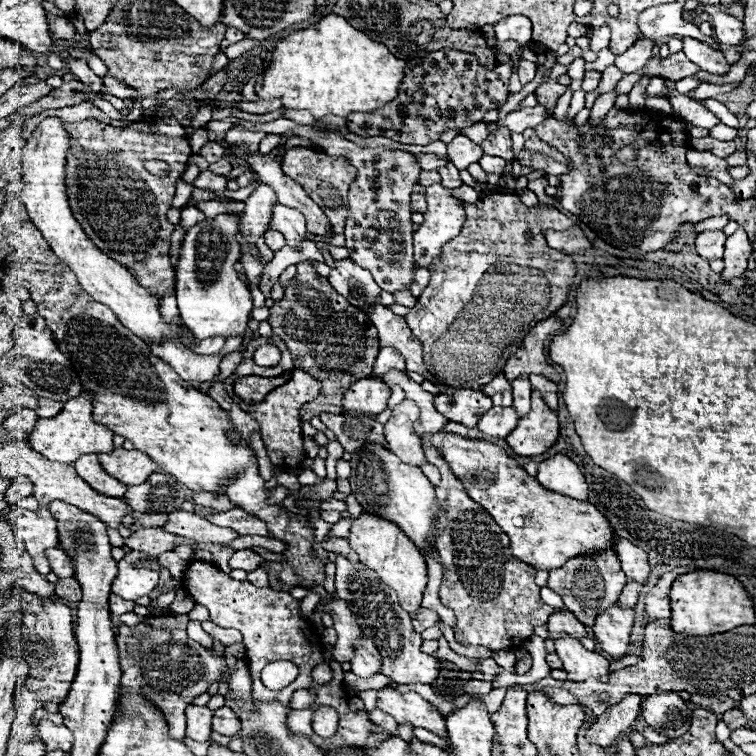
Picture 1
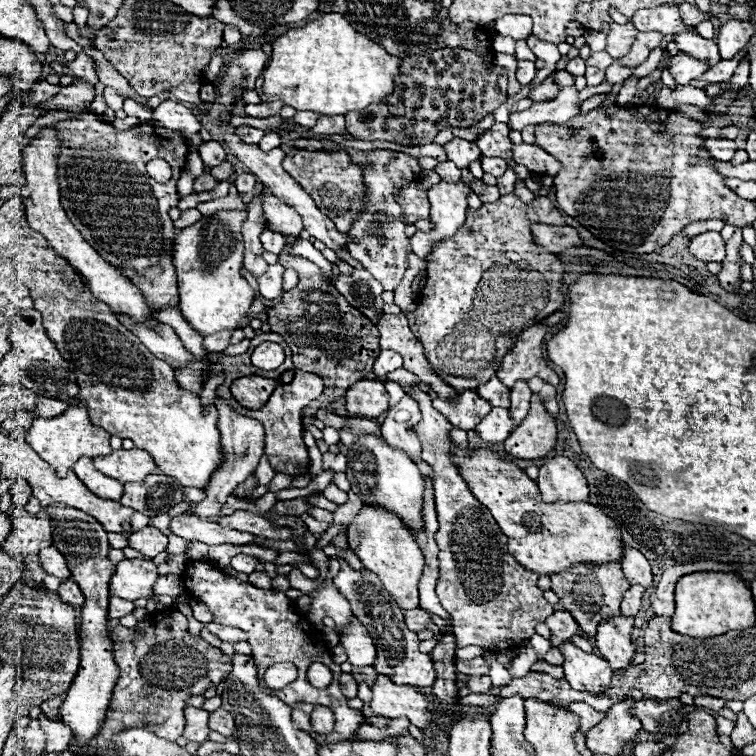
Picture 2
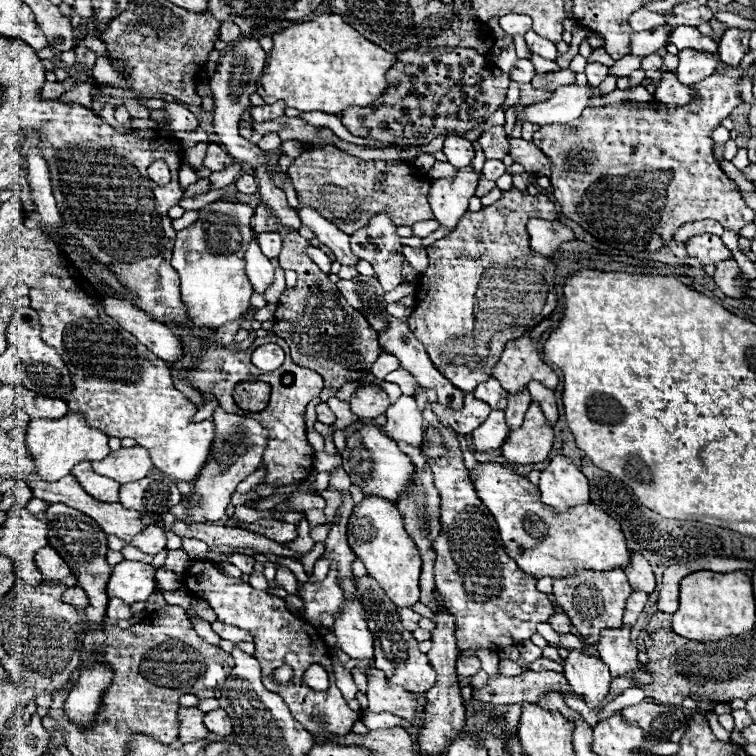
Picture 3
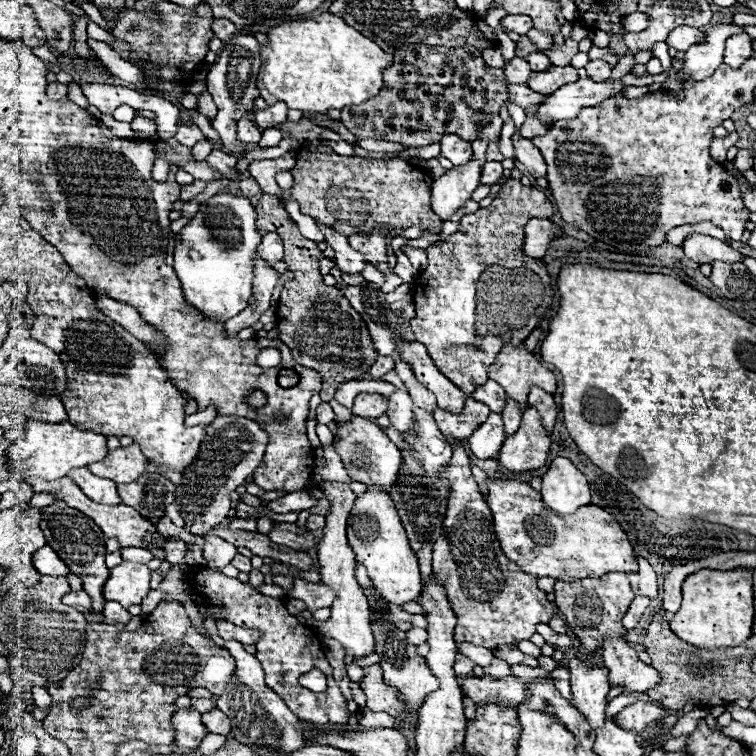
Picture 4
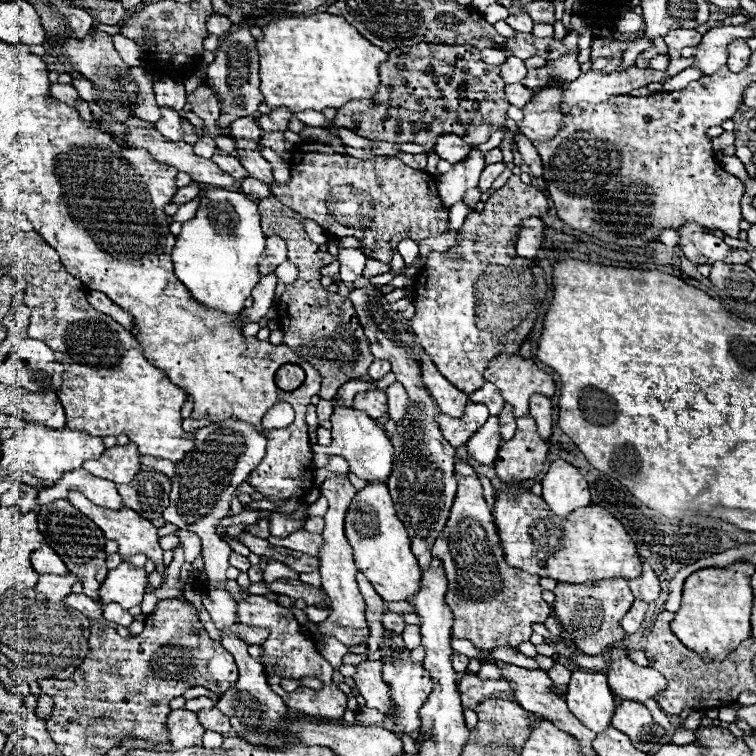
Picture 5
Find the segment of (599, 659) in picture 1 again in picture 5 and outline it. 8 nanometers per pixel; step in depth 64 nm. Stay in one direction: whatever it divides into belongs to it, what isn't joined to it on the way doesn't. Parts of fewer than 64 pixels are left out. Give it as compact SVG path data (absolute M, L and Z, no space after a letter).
M574 670L566 692L566 704L570 712L596 734L610 726L614 716L614 696L608 688L606 674Z

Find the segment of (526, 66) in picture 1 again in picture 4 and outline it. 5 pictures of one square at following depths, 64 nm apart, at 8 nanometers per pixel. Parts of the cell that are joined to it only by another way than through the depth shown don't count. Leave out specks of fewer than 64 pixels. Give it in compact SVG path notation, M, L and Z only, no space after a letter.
M512 58L506 66L504 66L504 74L506 74L506 80L510 84L526 84L532 70L528 66L526 60L520 60L520 58Z

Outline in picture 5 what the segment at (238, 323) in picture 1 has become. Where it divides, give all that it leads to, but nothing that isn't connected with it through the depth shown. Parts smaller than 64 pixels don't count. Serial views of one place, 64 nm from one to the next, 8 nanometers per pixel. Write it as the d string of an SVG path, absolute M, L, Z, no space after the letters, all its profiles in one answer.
M200 184L198 212L192 220L182 224L182 232L176 236L172 250L176 276L198 302L228 314L240 314L244 300L260 280L258 264L266 248L264 240L260 214L248 196Z

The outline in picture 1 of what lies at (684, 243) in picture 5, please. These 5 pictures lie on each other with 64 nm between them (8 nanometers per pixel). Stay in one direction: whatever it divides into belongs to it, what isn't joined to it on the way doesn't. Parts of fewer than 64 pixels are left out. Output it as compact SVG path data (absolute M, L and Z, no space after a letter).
M722 230L700 232L696 236L694 248L696 248L696 254L706 260L720 260L724 252L724 242L726 242L726 236L722 234Z

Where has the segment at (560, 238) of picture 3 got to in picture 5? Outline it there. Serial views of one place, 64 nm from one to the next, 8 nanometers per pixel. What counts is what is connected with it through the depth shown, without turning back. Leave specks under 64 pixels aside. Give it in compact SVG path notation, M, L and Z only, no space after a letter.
M530 216L520 226L520 232L516 236L516 254L528 260L536 258L536 252L544 238L544 222L536 216Z

